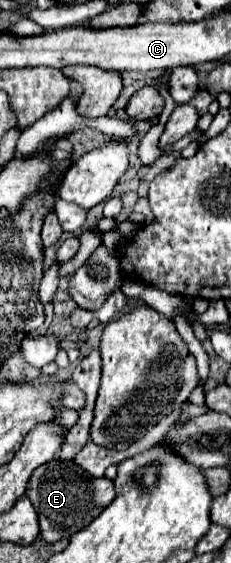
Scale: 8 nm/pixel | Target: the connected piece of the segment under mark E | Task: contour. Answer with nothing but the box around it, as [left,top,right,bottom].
[27,460,115,542]

